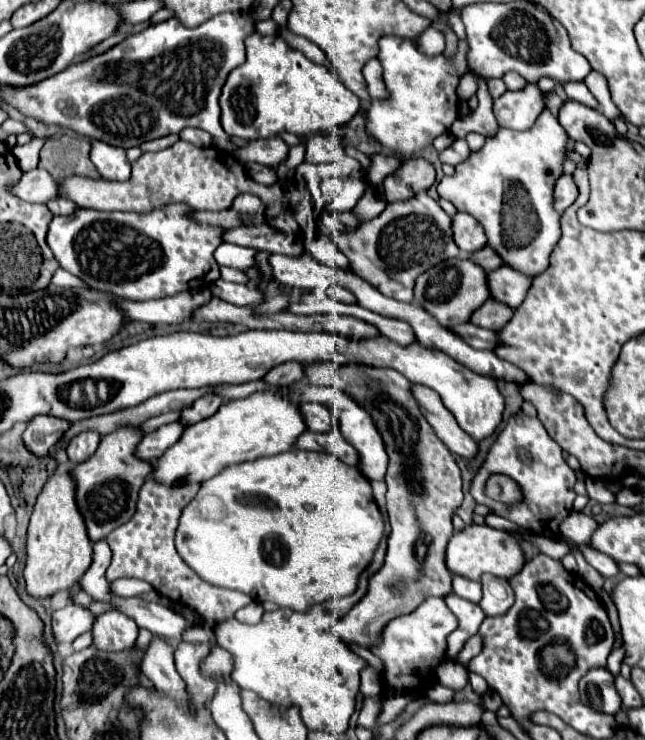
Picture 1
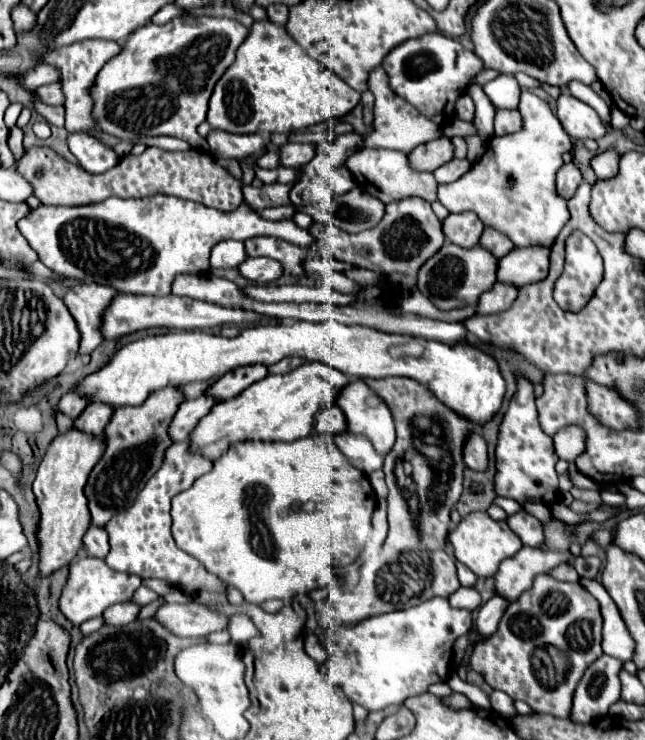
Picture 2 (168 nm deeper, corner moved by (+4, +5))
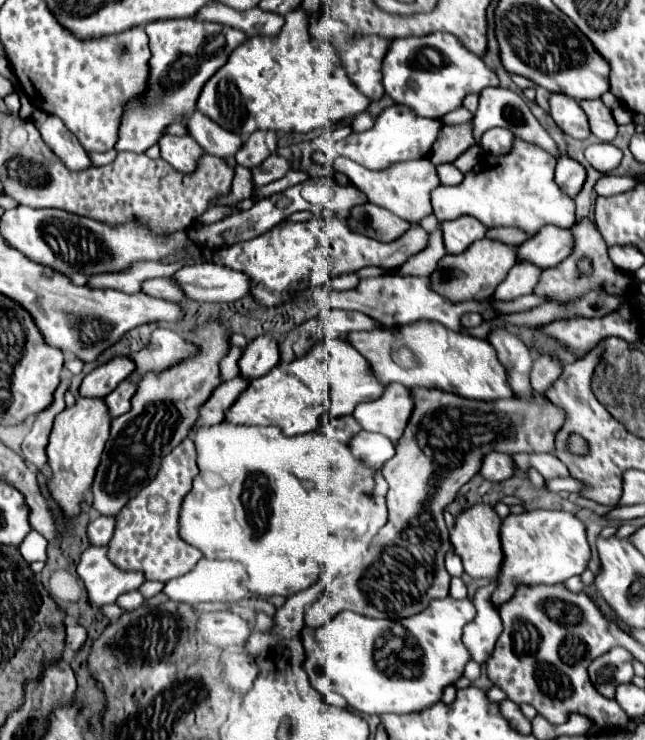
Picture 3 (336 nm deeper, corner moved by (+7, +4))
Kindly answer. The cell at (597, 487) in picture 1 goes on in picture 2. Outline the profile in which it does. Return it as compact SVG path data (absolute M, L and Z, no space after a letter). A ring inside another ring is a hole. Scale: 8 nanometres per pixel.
M601 490L603 504L607 506L625 506L625 496L621 492L611 492L611 490Z

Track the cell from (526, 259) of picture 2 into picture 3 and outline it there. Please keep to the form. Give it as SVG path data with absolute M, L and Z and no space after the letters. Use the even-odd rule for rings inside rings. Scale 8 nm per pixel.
M548 225L516 249L516 261L530 261L532 265L540 265L540 269L548 269L566 259L572 245L574 241L568 229Z

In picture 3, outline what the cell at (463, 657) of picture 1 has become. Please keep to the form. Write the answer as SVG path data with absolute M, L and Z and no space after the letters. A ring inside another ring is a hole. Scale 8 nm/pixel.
M524 511L520 515L508 515L502 521L502 551L504 563L498 575L498 589L492 593L490 601L494 607L506 603L516 585L554 585L562 583L572 575L580 575L586 569L590 559L590 547L586 541L584 523L576 519L576 515L568 511Z

